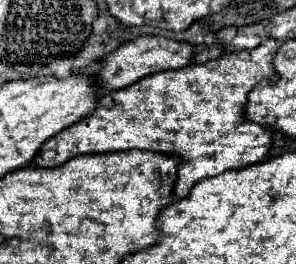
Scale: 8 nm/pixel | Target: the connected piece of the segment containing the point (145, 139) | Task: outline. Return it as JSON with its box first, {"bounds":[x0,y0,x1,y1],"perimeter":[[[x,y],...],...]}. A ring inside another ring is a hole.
{"bounds":[33,38,279,198],"perimeter":[[[269,38],[253,50],[229,52],[205,64],[155,72],[153,76],[145,76],[145,80],[137,80],[137,84],[111,90],[101,96],[95,114],[47,140],[33,164],[55,168],[73,156],[131,148],[181,154],[183,162],[179,166],[175,194],[183,198],[197,182],[209,176],[261,162],[271,150],[273,128],[249,122],[245,116],[245,104],[251,88],[261,80],[279,82],[273,66],[279,46],[279,40]]]}

